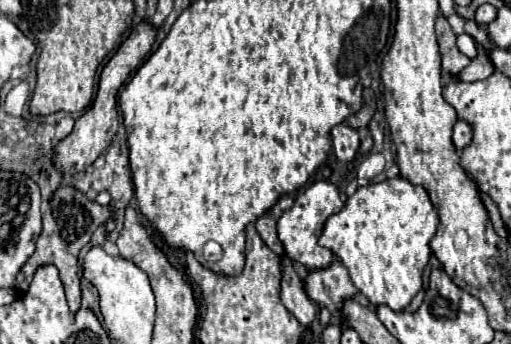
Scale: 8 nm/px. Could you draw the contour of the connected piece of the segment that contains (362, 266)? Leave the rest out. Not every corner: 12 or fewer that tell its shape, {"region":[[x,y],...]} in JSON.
{"region":[[405,178],[361,186],[319,244],[373,306],[423,286],[437,210]]}

